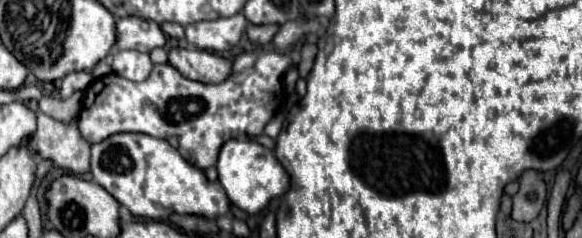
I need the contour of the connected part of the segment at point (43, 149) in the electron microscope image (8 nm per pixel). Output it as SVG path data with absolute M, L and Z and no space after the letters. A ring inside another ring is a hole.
M37 112L35 144L39 156L51 158L59 168L73 174L85 174L89 170L89 144L79 132L79 114L71 122L61 122Z

